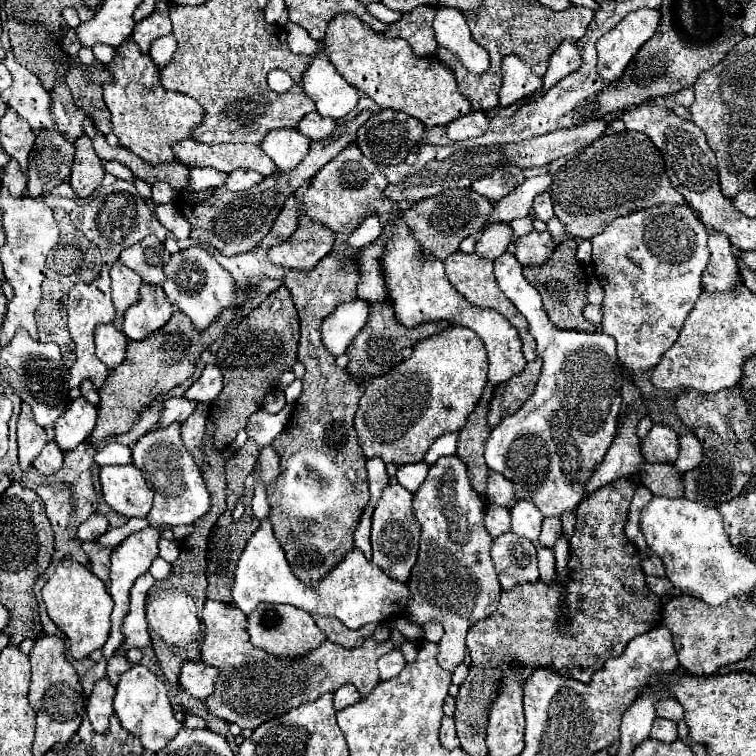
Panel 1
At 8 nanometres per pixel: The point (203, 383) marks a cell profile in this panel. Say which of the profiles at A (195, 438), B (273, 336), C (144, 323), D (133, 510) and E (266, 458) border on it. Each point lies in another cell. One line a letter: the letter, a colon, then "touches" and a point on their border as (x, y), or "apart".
A: touches (203, 402)
B: touches (222, 382)
C: apart
D: apart
E: apart

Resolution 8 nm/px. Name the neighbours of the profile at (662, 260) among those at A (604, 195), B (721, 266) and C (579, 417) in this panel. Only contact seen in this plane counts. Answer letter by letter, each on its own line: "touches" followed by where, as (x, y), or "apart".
A: touches (638, 210)
B: touches (706, 263)
C: touches (616, 348)

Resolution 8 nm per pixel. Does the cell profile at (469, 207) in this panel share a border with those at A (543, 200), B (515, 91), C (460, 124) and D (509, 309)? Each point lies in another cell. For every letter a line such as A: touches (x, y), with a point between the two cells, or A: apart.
A: apart
B: apart
C: apart
D: touches (450, 254)

